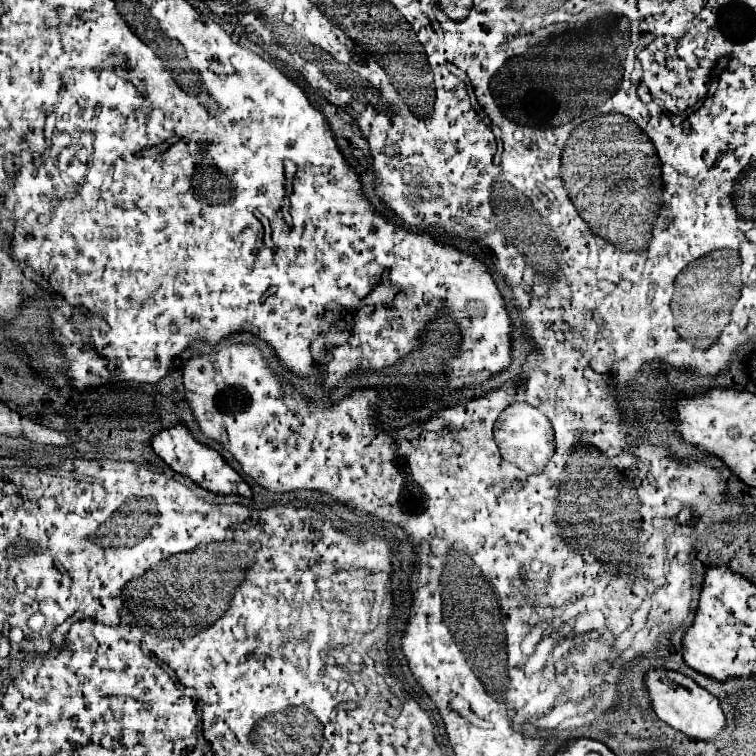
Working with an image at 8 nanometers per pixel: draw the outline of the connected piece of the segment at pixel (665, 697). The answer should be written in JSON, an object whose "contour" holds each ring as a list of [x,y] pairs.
{"contour":[[[653,669],[647,673],[645,681],[649,687],[649,697],[651,697],[655,713],[659,715],[659,719],[669,723],[673,729],[677,729],[693,739],[713,739],[715,735],[719,735],[725,729],[727,717],[725,717],[717,697],[713,697],[703,687],[699,687],[693,679],[689,679],[681,673],[675,673],[675,671]]]}

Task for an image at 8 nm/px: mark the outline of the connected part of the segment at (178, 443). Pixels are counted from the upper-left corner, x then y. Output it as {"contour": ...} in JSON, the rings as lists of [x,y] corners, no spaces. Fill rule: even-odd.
{"contour":[[[173,423],[165,431],[153,433],[151,447],[171,469],[175,469],[181,475],[187,475],[189,479],[193,479],[203,489],[209,489],[209,491],[221,493],[221,495],[229,495],[229,493],[237,493],[237,495],[243,495],[243,497],[253,495],[249,483],[215,449],[197,441],[195,435],[191,433],[191,429],[185,423]]]}

